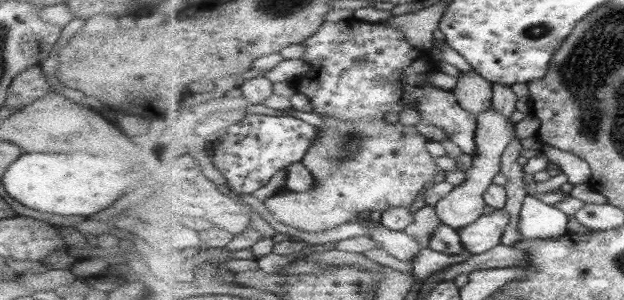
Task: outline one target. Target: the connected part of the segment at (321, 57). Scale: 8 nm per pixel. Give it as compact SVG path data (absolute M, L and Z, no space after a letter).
M354 17L340 22L326 22L324 26L306 42L308 52L302 59L311 67L304 76L294 81L294 88L300 94L306 94L319 115L330 115L345 121L361 121L384 119L388 112L397 112L400 116L408 108L416 108L424 122L432 124L444 132L448 139L460 147L465 154L477 154L476 131L479 126L479 116L465 110L460 105L458 96L452 91L434 87L428 81L428 73L439 69L438 63L430 53L416 48L395 26L362 21Z

